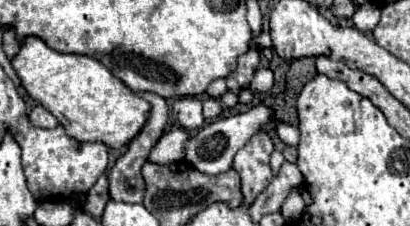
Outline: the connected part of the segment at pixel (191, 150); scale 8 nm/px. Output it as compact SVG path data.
M258 103L254 109L250 109L248 113L242 115L232 115L232 117L224 117L218 121L212 121L208 125L204 125L194 137L188 139L186 147L184 147L184 155L186 161L196 169L202 171L206 175L218 175L224 171L232 169L232 159L236 155L238 149L242 149L250 137L254 133L258 133L266 123L272 121L272 109L264 103Z

